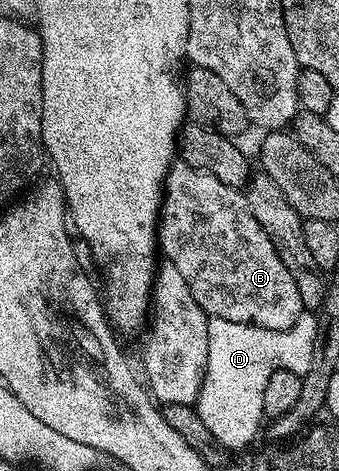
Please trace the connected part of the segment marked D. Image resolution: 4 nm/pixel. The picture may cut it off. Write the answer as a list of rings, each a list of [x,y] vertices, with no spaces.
[[[306,310],[292,327],[284,330],[268,330],[255,324],[228,322],[224,318],[208,319],[208,366],[204,374],[204,382],[200,386],[200,394],[196,407],[200,422],[216,438],[216,442],[227,450],[244,448],[252,440],[260,436],[264,424],[262,407],[264,406],[264,386],[276,370],[288,370],[298,376],[303,376],[312,363],[312,350],[316,346],[318,333],[318,316],[313,311]]]

